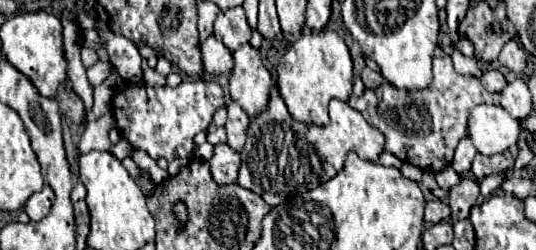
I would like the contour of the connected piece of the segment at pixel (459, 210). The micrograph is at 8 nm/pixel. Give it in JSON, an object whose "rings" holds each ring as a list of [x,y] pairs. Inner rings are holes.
{"rings":[[[463,177],[463,181],[449,191],[449,207],[457,219],[467,219],[471,207],[479,199],[479,185],[471,177]]]}

